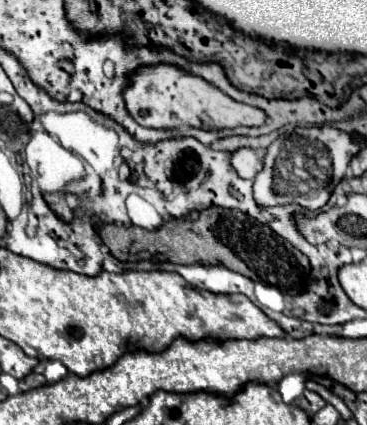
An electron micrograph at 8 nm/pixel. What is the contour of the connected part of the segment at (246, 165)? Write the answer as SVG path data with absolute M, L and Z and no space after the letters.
M243 147L243 149L233 153L231 165L235 167L235 171L241 177L249 179L249 177L255 177L263 169L263 159L251 147Z

